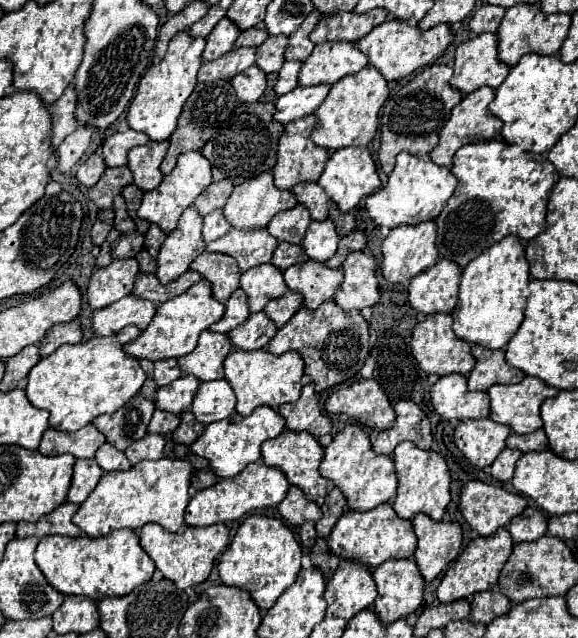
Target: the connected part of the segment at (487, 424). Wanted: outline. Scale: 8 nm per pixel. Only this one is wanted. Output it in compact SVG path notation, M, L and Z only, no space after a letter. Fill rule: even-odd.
M489 418L461 420L455 428L453 442L473 466L485 468L493 464L493 460L505 448L505 438L509 434L509 428L503 424L493 424Z

